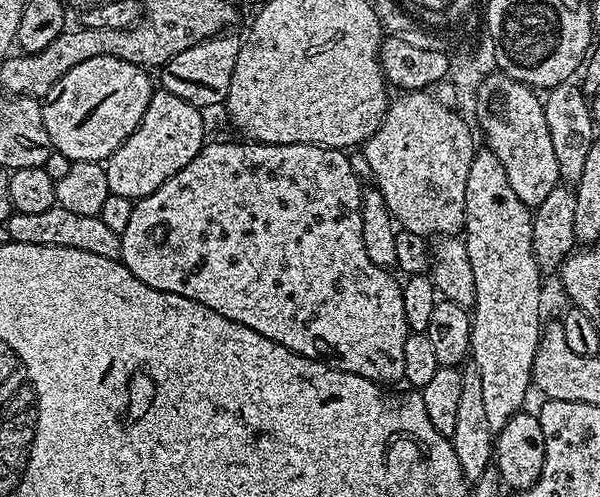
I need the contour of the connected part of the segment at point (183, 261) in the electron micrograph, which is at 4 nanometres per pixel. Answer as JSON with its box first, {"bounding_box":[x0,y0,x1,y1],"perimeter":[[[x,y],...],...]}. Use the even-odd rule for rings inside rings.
{"bounding_box":[120,143,408,386],"perimeter":[[[205,143],[200,153],[178,174],[174,174],[158,190],[149,196],[141,196],[132,205],[130,223],[120,235],[122,254],[120,260],[146,286],[154,286],[154,290],[162,290],[170,294],[182,294],[182,298],[190,298],[202,306],[210,306],[222,318],[230,318],[242,326],[250,326],[250,330],[258,330],[266,338],[294,350],[311,360],[323,360],[332,368],[350,374],[358,374],[367,380],[375,380],[381,386],[392,386],[395,380],[404,380],[402,366],[402,346],[408,337],[406,314],[402,314],[402,284],[395,280],[393,273],[380,268],[370,260],[362,240],[362,210],[360,199],[362,180],[354,174],[348,161],[349,153],[339,148],[323,148],[313,144],[212,144]]]}

